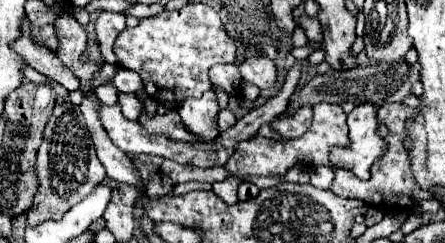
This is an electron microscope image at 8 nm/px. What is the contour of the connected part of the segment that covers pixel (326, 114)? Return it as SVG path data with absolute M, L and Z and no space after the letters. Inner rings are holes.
M319 103L313 107L313 123L309 131L297 139L289 141L273 141L273 139L261 139L261 137L251 137L247 141L241 141L233 157L229 159L229 165L225 165L233 177L229 177L223 183L213 183L211 191L225 201L227 205L237 203L237 187L239 187L239 175L283 175L287 169L301 165L301 167L313 167L313 165L327 165L329 167L329 151L335 147L335 115L337 111L343 111L341 105L331 105L331 103Z

